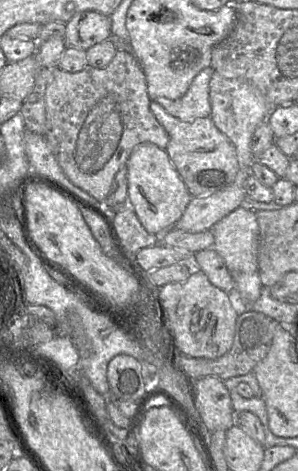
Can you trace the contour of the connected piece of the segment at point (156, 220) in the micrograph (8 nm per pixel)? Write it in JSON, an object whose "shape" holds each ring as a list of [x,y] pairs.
{"shape":[[[141,143],[133,149],[126,165],[127,203],[149,233],[162,235],[181,218],[192,196],[165,149],[152,143]]]}

